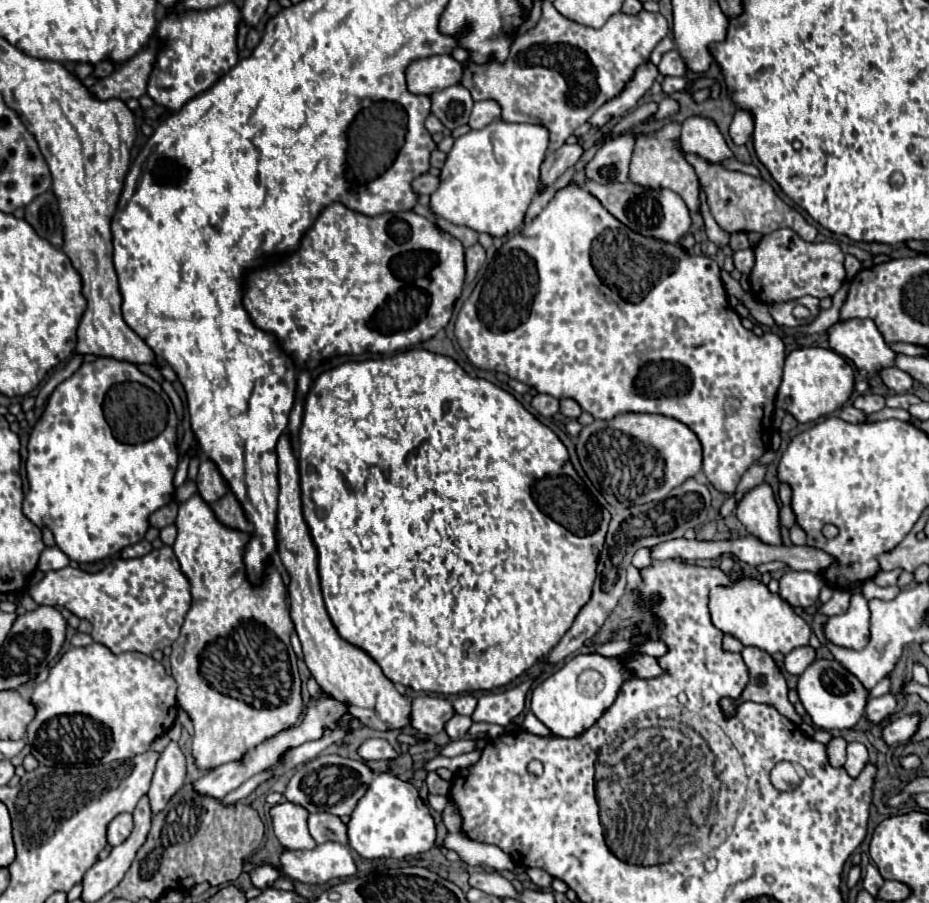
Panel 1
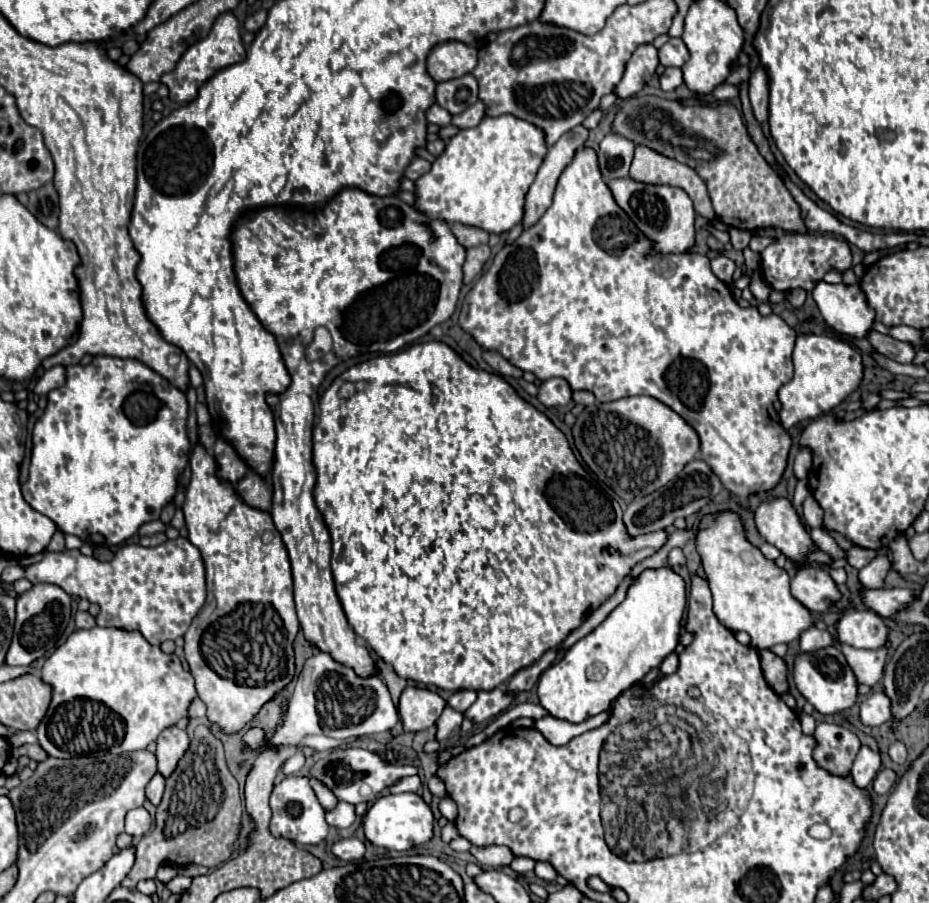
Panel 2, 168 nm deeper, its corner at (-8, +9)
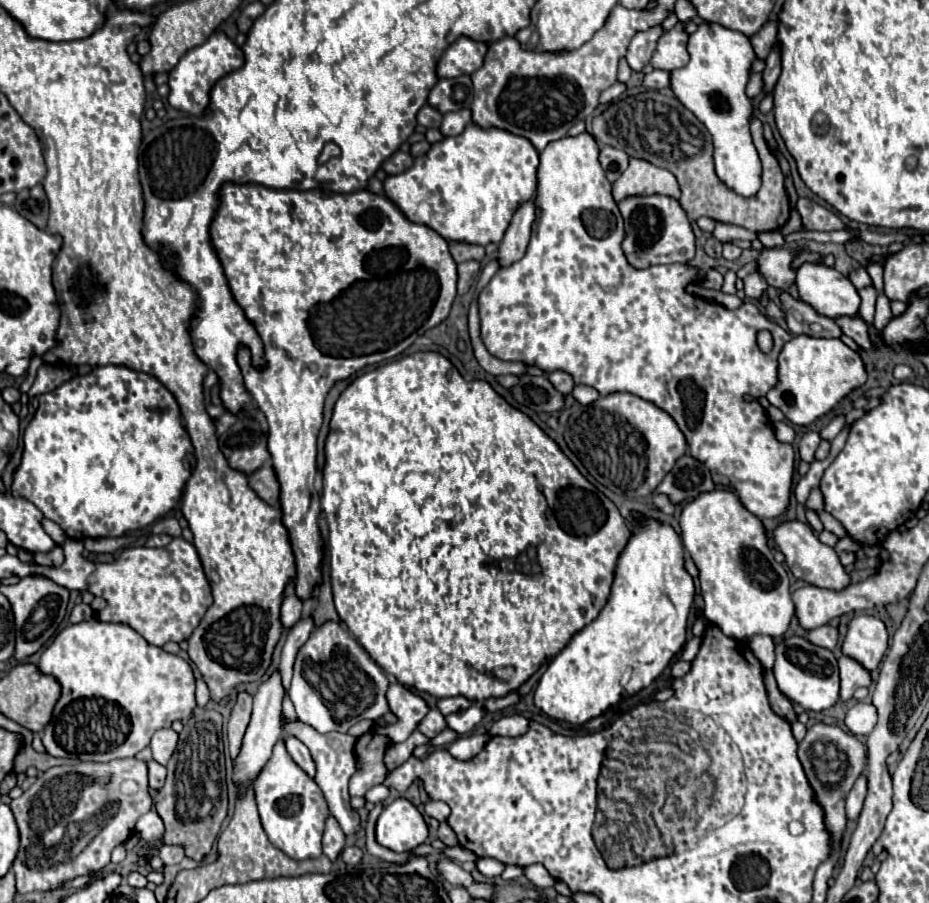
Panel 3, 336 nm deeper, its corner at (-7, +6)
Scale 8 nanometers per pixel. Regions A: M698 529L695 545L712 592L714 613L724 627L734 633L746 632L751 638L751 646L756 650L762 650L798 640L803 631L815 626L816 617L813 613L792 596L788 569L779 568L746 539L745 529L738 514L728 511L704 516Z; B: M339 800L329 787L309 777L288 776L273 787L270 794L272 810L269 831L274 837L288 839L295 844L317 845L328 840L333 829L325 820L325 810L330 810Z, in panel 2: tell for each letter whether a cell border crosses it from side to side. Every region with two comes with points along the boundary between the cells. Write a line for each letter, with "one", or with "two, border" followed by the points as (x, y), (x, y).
A: one
B: two, border (309, 778), (309, 785), (324, 810)

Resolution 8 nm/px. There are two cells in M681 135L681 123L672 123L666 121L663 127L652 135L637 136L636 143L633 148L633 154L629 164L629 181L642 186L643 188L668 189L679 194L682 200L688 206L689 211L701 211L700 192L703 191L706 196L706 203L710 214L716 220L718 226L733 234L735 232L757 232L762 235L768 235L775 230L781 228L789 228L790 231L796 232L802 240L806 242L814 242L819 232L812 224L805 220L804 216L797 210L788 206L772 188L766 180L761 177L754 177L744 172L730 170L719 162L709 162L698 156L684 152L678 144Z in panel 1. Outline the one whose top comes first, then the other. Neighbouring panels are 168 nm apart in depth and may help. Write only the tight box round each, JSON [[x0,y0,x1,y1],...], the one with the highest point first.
[[629,121,701,211],[679,149,819,242]]

